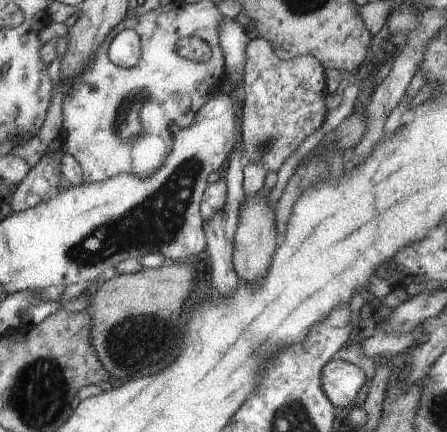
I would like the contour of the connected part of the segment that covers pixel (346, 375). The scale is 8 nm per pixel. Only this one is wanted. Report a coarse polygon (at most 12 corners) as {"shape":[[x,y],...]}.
{"shape":[[331,360],[321,387],[334,407],[356,400],[366,374],[354,363]]}

